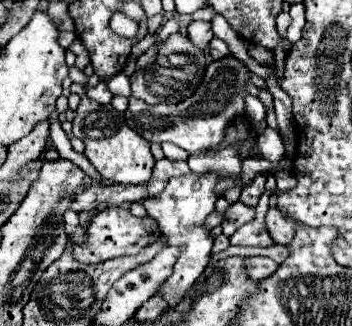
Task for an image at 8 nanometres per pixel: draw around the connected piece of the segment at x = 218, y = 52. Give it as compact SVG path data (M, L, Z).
M213 38L209 43L209 52L214 60L218 60L219 58L223 58L223 56L229 54L229 48L227 48L227 44L225 44L223 40Z

